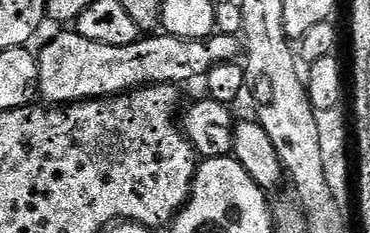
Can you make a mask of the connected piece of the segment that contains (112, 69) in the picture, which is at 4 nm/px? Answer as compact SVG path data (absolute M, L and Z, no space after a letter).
M66 29L38 53L39 96L47 104L65 105L86 99L110 98L156 83L183 85L192 79L203 78L221 63L235 62L243 51L244 43L238 35L223 32L215 33L207 40L160 33L139 38L132 45L112 46L90 41L77 31Z

